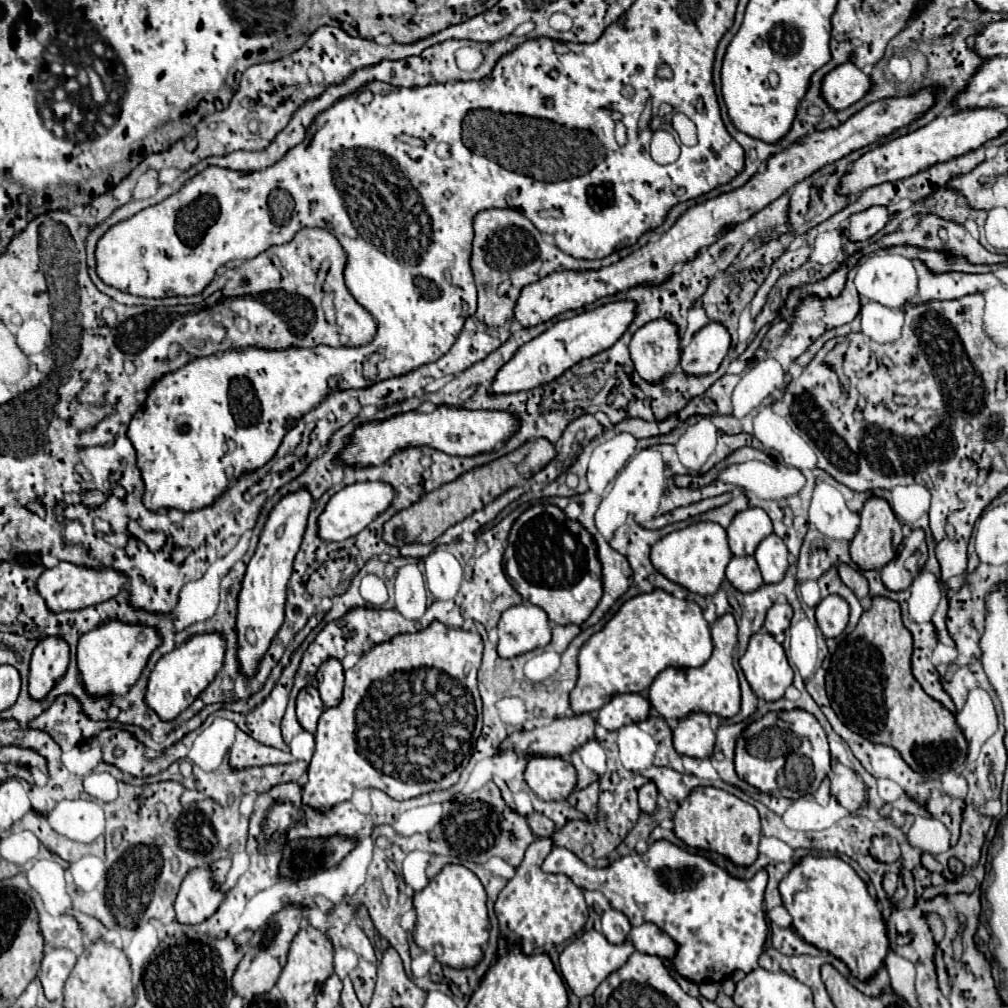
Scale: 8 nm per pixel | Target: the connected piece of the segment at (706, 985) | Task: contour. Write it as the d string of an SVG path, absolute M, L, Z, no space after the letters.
M701 982L698 986L701 995L710 1001L715 1001L721 989L721 985L718 982Z

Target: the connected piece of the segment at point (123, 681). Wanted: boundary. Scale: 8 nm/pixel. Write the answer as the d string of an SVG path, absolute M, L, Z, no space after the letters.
M107 622L107 626L99 626L99 630L85 632L77 644L77 668L81 672L85 692L93 698L127 694L127 690L139 680L155 646L159 646L159 634L147 626Z

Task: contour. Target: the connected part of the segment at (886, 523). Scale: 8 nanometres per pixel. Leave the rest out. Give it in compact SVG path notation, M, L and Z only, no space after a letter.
M869 498L861 510L861 524L851 540L851 560L859 566L859 570L881 570L887 562L897 556L897 548L903 540L901 522L895 518L891 506L883 498Z

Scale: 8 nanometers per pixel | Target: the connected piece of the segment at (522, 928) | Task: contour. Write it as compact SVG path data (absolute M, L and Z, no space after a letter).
M549 838L535 840L527 848L515 876L499 892L499 898L495 902L495 916L499 920L501 936L505 938L507 946L519 946L523 954L531 954L545 944L561 944L577 936L587 922L587 904L583 890L575 886L567 876L551 876L541 870L543 858L551 848L553 844Z

